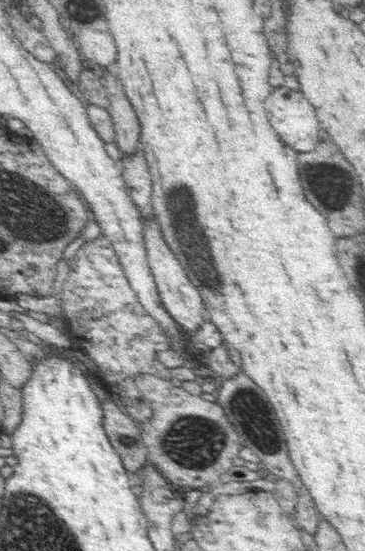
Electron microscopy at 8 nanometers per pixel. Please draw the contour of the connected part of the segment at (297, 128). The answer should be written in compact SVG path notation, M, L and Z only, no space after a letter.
M279 87L265 101L267 117L277 135L295 151L313 151L319 141L319 121L315 109L299 93Z

